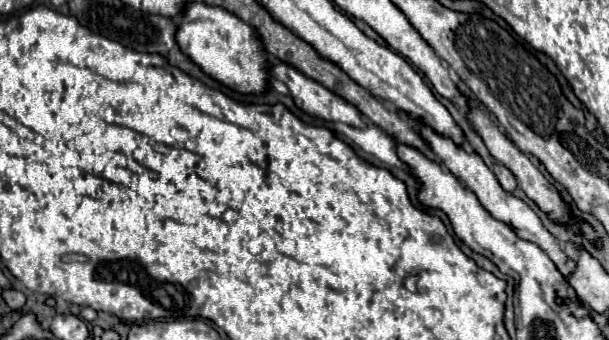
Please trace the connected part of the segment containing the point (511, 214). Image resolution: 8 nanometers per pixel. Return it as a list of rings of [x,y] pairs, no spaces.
[[[422,127],[422,137],[424,137],[424,141],[430,145],[434,157],[436,157],[440,163],[444,163],[444,165],[450,169],[450,173],[456,175],[456,177],[478,197],[478,201],[482,203],[482,207],[484,207],[494,219],[498,219],[498,221],[506,223],[508,227],[512,227],[512,231],[514,231],[520,239],[536,243],[536,245],[552,259],[552,263],[556,265],[556,269],[562,273],[562,277],[564,277],[566,283],[568,283],[570,275],[572,275],[574,269],[576,269],[576,261],[570,259],[570,255],[566,253],[566,249],[564,249],[564,247],[556,241],[556,237],[542,225],[540,217],[538,217],[522,199],[518,199],[518,197],[514,197],[514,195],[508,195],[508,193],[500,187],[500,183],[498,183],[498,179],[492,175],[492,171],[484,165],[484,161],[482,161],[476,153],[464,151],[462,147],[454,145],[452,139],[442,137],[442,135],[434,133],[434,131],[428,129],[428,127]]]

